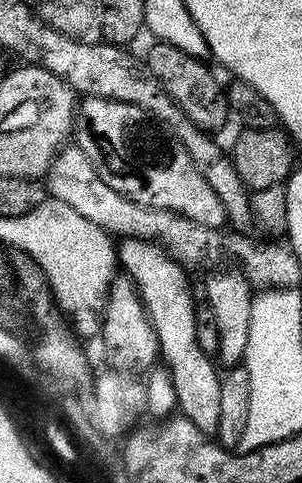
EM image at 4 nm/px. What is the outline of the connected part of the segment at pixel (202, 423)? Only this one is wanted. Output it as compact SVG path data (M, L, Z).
M152 255L141 263L132 263L127 274L137 284L149 282L145 287L139 288L140 298L144 300L144 307L156 328L156 336L160 342L160 359L172 379L179 414L185 415L203 435L212 437L218 429L222 375L221 372L216 372L217 364L213 356L206 354L198 343L198 310L192 304L192 291L188 288L189 272L171 258L163 258Z

